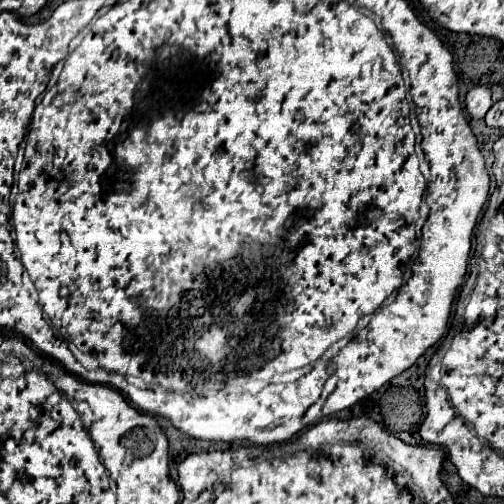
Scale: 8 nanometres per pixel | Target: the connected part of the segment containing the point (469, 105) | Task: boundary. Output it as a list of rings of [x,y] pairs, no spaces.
[[[474,86],[472,90],[468,90],[466,94],[466,110],[472,118],[484,118],[486,112],[492,106],[492,92],[490,86]]]

